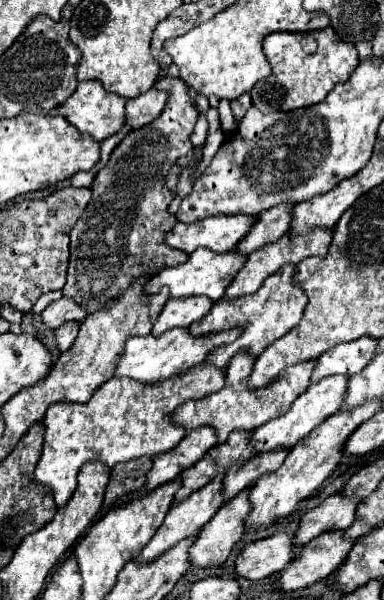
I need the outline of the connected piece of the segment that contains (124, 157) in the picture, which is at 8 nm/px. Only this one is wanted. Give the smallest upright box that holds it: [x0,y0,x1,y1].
[62,77,198,315]

